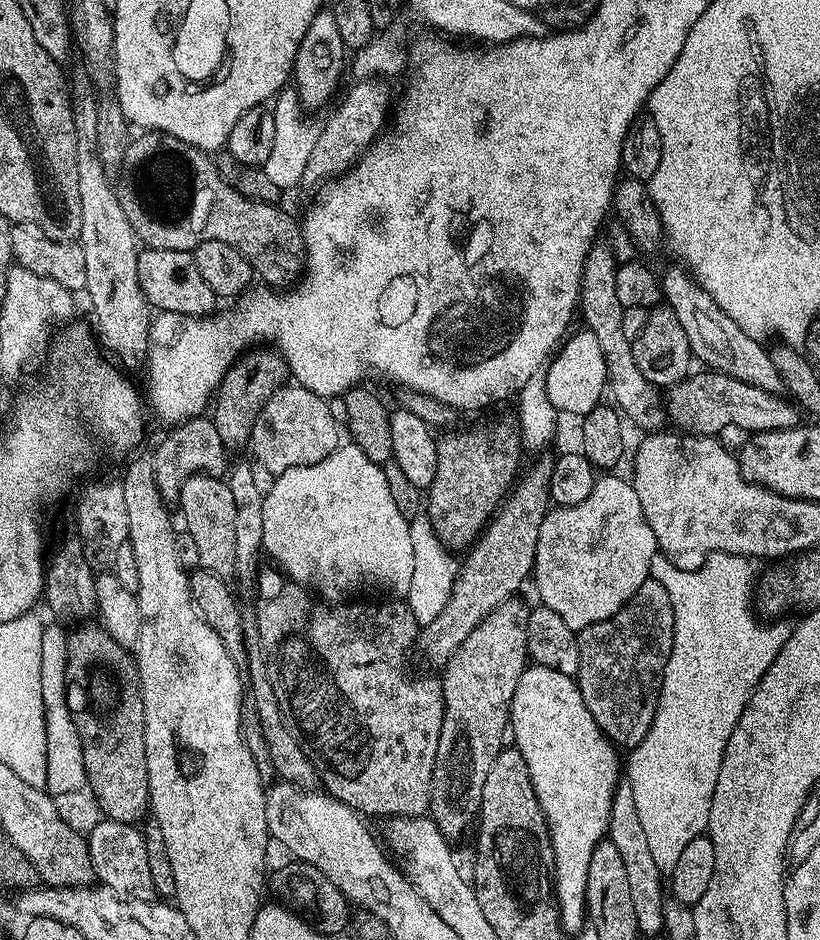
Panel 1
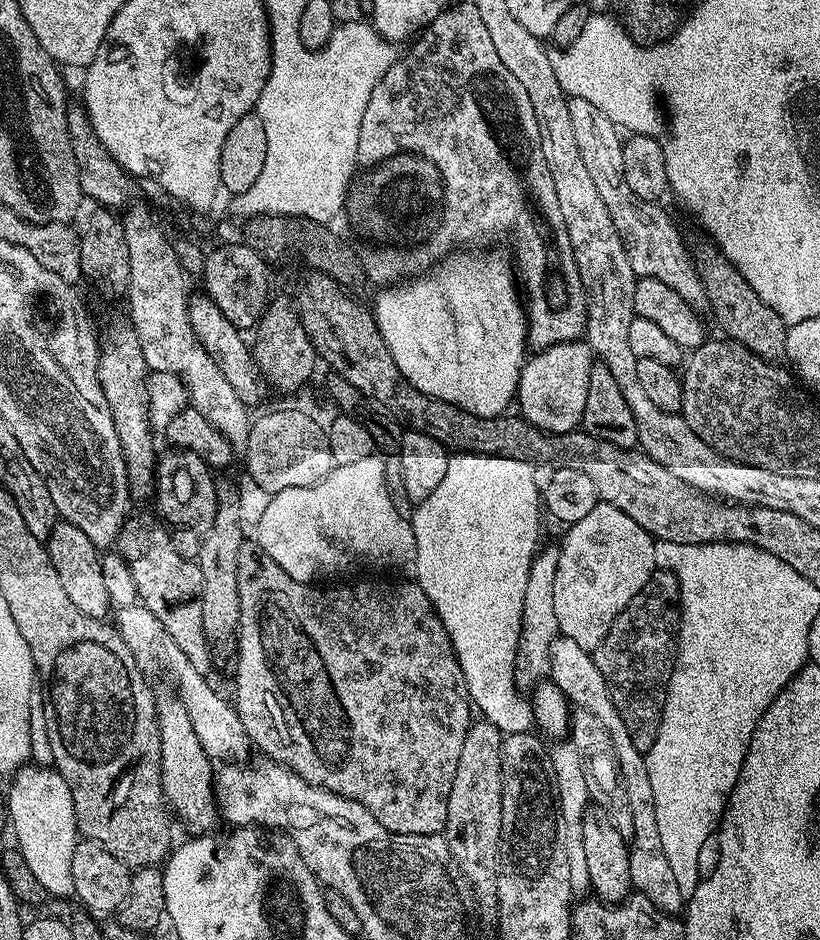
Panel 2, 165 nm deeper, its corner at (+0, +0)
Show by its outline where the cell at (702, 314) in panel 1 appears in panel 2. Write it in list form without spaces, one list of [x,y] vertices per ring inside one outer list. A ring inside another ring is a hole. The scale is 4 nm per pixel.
[[[571,97],[568,101],[570,122],[574,126],[574,139],[578,142],[578,150],[582,153],[582,163],[594,181],[598,194],[606,210],[610,210],[610,219],[614,221],[614,230],[618,230],[618,238],[622,238],[622,246],[626,250],[626,258],[630,258],[630,266],[637,277],[658,278],[658,282],[670,286],[690,306],[697,310],[708,307],[708,295],[702,286],[700,272],[695,261],[684,246],[684,240],[676,229],[668,212],[654,200],[643,200],[626,186],[626,174],[622,174],[622,146],[624,140],[616,127],[616,123],[594,102],[586,102],[586,98]]]

